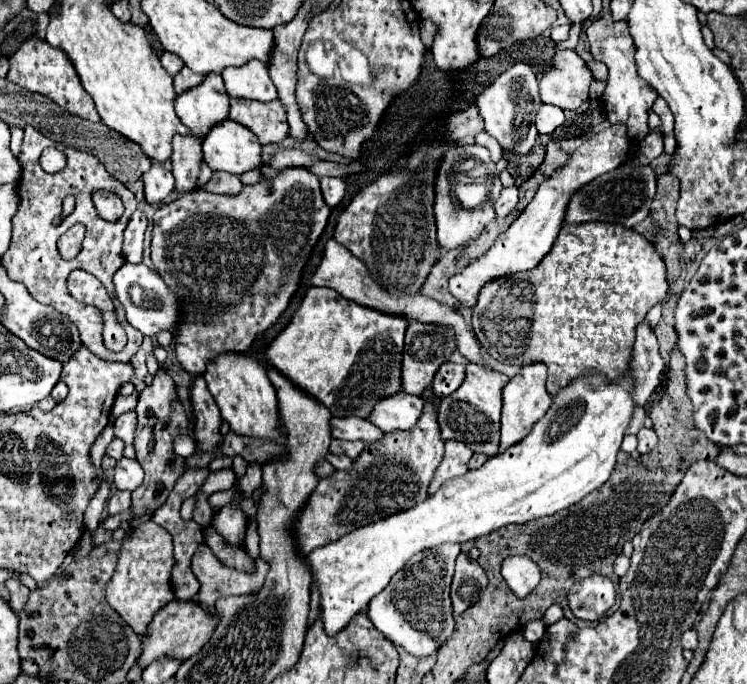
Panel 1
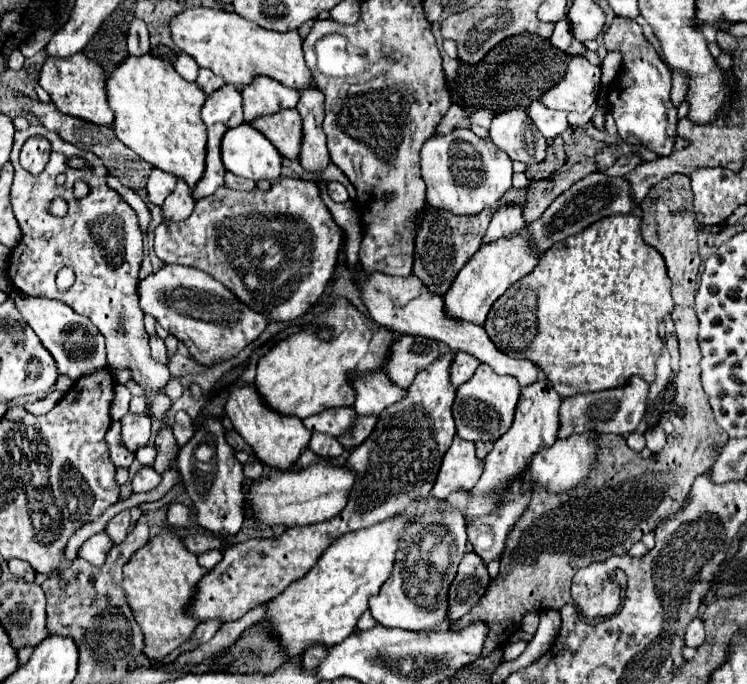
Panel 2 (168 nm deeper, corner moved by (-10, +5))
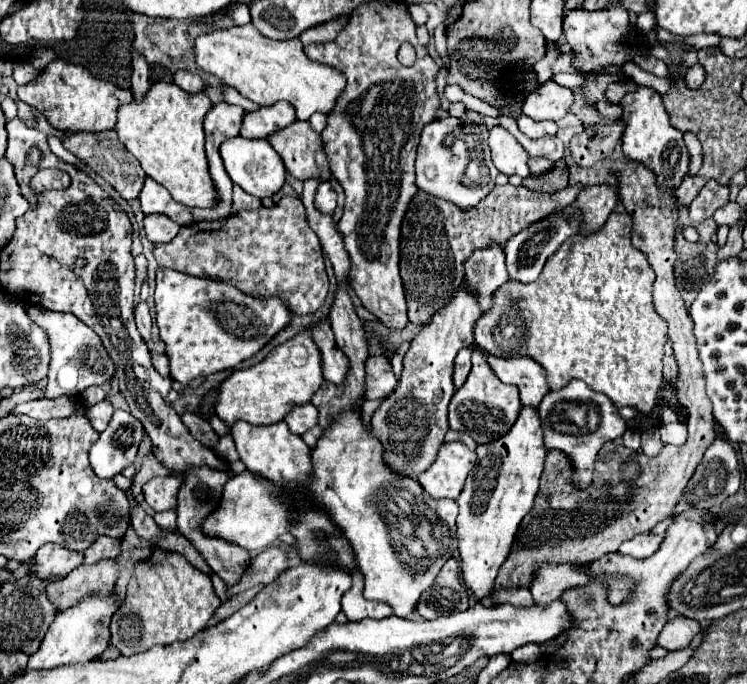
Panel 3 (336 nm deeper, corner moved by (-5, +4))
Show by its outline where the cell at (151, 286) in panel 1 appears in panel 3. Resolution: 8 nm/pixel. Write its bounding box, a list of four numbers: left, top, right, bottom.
[156,271,290,385]

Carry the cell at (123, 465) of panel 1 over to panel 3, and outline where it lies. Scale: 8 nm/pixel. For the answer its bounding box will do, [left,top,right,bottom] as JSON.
[144,475,180,511]

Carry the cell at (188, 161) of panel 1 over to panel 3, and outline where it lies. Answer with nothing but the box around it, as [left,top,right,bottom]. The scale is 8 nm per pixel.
[144,213,180,243]

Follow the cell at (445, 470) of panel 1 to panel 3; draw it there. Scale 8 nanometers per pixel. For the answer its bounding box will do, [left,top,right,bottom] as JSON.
[418,441,476,499]

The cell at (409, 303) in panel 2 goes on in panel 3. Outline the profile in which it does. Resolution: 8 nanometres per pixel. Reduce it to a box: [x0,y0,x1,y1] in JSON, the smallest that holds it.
[482,351,546,407]

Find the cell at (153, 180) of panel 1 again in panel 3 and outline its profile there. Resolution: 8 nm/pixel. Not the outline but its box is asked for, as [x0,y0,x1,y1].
[140,177,192,225]

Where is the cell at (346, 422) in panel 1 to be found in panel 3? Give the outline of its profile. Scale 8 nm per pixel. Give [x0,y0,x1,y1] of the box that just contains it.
[286,403,318,435]

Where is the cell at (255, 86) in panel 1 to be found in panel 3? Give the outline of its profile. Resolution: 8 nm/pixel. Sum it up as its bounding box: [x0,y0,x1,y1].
[240,101,296,139]

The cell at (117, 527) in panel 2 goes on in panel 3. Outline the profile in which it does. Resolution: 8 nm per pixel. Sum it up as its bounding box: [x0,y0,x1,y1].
[84,537,122,563]

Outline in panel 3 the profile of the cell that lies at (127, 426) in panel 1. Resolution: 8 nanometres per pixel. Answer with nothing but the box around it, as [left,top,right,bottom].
[90,411,144,479]

